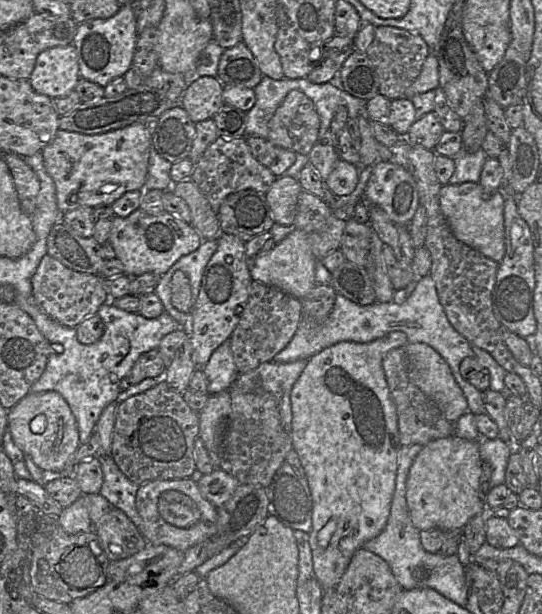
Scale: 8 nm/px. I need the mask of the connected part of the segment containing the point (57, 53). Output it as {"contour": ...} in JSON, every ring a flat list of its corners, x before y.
{"contour":[[72,44,41,52,29,77,32,88,51,99,66,97,79,79,78,55]]}

